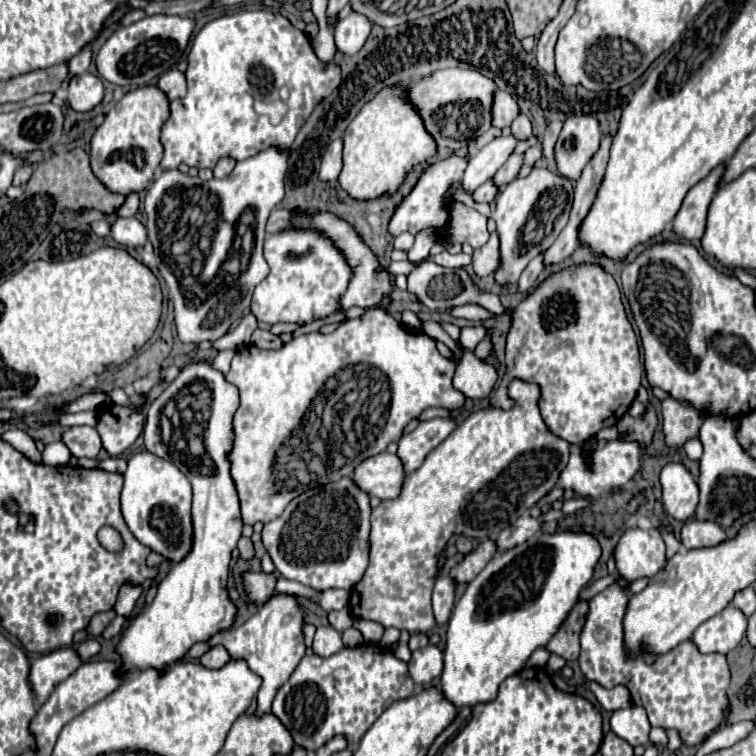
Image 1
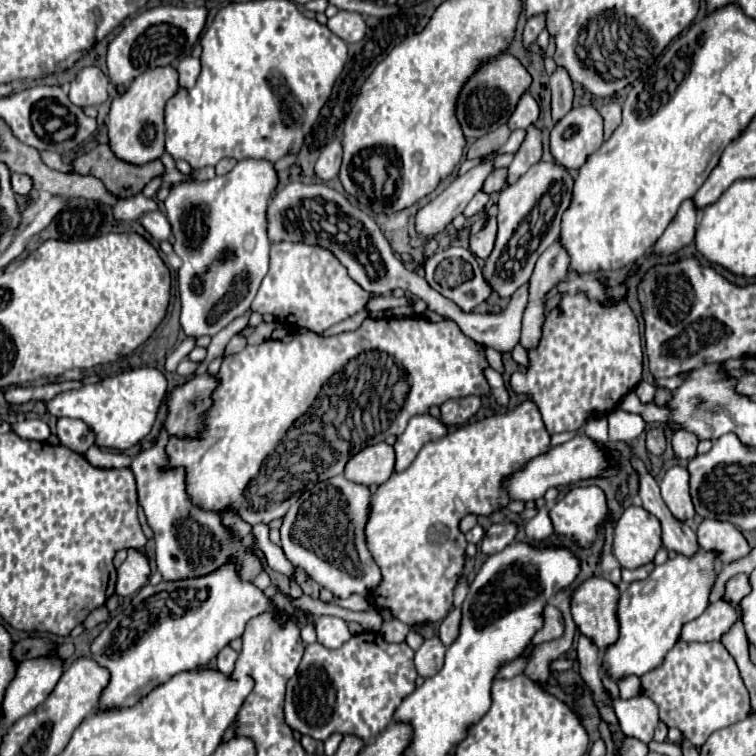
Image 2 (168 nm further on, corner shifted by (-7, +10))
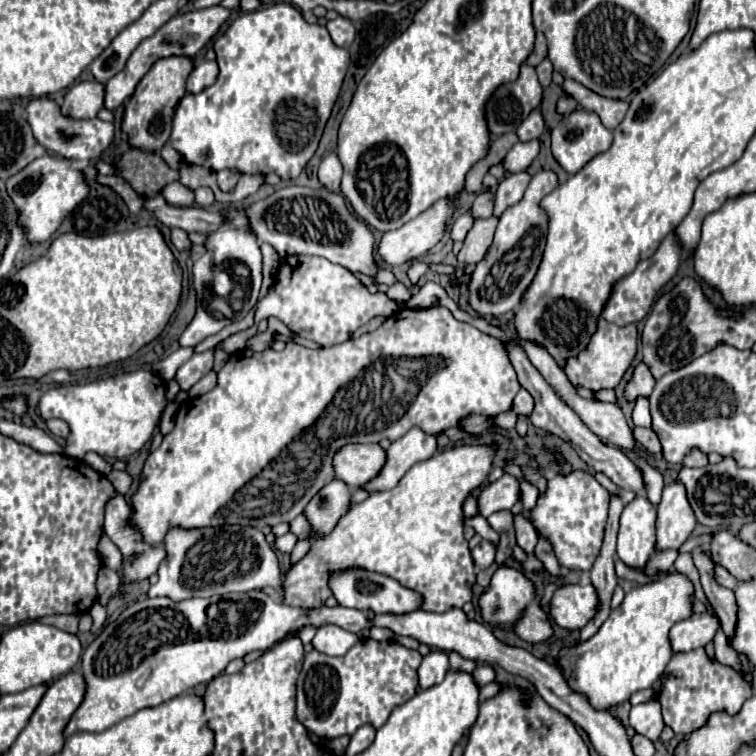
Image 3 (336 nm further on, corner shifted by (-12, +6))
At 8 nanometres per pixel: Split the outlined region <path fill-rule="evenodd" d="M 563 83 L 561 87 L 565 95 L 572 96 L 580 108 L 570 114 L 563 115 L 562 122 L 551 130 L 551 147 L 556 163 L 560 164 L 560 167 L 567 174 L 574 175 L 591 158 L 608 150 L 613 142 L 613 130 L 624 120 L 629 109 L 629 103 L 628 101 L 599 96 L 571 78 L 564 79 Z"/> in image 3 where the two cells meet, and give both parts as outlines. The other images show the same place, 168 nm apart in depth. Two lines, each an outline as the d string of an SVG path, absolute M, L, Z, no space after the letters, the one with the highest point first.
M571 78L564 79L563 83L561 87L565 95L572 96L581 109L594 111L608 130L613 131L624 120L629 109L628 101L599 96Z
M576 109L574 112L563 115L563 120L556 125L551 134L552 155L557 164L563 168L567 174L574 175L579 172L591 158L608 150L613 142L613 131L608 130L600 117L585 109Z

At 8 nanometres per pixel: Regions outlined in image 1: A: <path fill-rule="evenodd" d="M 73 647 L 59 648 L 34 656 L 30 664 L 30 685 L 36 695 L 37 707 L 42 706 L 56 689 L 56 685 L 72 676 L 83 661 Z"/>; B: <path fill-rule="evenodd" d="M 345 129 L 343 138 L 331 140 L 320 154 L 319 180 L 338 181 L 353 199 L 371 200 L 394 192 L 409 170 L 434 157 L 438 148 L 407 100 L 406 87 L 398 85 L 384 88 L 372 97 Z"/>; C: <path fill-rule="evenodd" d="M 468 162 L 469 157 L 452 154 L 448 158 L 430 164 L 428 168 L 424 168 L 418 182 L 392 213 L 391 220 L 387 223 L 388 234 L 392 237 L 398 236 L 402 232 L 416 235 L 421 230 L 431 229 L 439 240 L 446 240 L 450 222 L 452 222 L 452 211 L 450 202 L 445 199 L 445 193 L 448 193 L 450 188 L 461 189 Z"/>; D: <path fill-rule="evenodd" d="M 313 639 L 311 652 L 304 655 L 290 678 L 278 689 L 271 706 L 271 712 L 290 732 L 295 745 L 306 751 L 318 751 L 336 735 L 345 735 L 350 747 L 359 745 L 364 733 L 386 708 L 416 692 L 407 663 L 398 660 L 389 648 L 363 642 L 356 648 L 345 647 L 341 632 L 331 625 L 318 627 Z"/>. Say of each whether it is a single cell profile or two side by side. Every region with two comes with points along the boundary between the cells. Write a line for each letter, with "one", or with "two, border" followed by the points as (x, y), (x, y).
A: one
B: two, border (342, 138), (342, 166), (336, 178), (337, 180)
C: one
D: two, border (344, 647), (329, 656), (317, 655), (311, 652)

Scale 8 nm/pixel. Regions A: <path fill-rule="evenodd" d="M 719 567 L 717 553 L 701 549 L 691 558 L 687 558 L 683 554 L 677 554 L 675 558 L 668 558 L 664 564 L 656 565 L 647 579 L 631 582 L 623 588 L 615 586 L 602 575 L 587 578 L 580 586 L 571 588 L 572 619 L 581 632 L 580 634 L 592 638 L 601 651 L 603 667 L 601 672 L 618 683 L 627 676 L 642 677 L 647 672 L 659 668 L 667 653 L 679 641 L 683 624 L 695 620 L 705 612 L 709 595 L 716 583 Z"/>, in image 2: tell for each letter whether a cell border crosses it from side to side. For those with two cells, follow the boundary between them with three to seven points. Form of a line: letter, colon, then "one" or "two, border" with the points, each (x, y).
A: two, border (621, 588), (615, 608), (618, 635), (602, 653)

